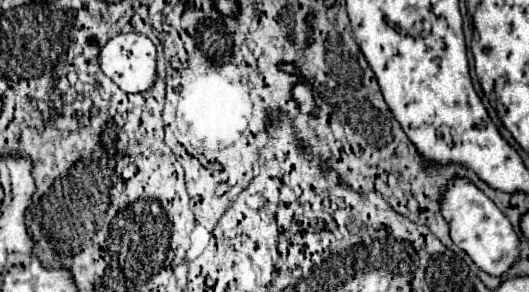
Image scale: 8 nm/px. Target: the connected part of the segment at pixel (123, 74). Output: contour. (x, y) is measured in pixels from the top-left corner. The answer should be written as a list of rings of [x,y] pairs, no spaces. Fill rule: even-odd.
[[[121,33],[101,49],[99,55],[103,73],[113,79],[125,93],[143,93],[157,81],[157,49],[153,41],[143,33]]]

